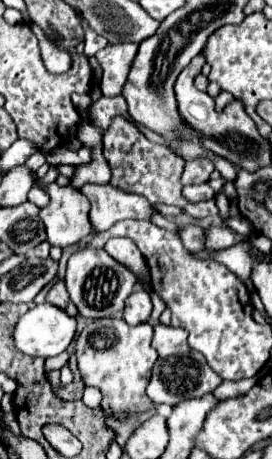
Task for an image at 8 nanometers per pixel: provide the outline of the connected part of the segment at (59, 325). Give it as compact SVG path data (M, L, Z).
M38 304L30 308L16 324L16 348L30 356L58 356L68 348L76 334L76 318L58 310L54 304Z

